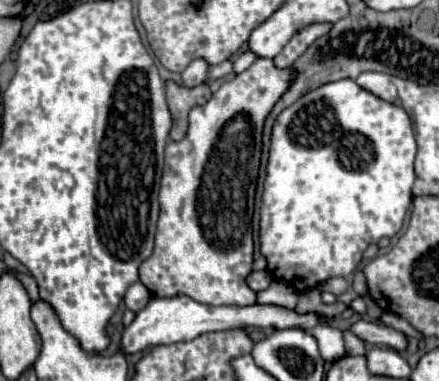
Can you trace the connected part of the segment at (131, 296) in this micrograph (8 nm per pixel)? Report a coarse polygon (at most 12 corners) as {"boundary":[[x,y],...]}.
{"boundary":[[141,282],[125,294],[125,306],[133,312],[143,310],[151,294]]}

